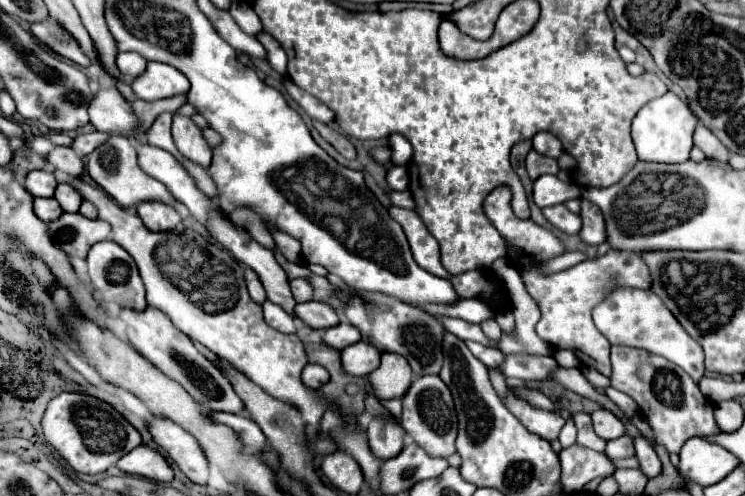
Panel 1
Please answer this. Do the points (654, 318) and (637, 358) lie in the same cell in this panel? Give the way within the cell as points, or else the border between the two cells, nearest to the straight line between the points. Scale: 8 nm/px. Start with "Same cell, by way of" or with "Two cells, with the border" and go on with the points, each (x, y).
Two cells, with the border (611, 346), (635, 347), (661, 355), (668, 361), (679, 365), (698, 384)

